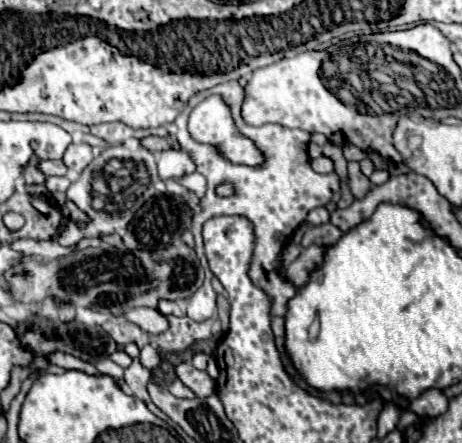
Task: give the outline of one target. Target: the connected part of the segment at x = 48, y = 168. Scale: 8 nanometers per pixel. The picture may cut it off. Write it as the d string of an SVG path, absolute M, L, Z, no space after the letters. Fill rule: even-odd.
M40 161L40 169L46 175L66 175L68 169L62 161Z

